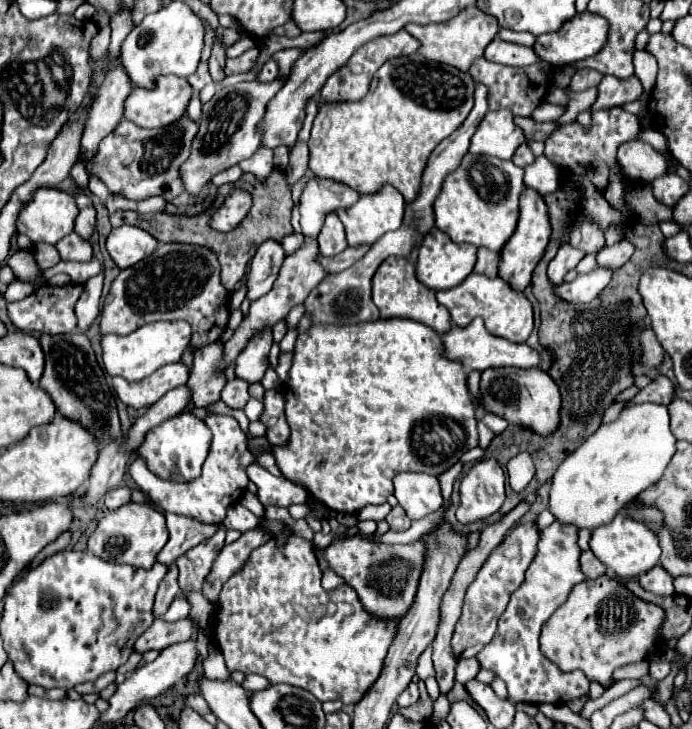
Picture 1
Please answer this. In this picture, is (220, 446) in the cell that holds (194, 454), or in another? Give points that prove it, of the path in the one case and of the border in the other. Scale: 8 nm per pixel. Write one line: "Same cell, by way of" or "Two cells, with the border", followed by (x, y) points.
Two cells, with the border (163, 478), (175, 483), (188, 483), (201, 476), (204, 460), (208, 456), (210, 442), (212, 441), (212, 433), (203, 420)

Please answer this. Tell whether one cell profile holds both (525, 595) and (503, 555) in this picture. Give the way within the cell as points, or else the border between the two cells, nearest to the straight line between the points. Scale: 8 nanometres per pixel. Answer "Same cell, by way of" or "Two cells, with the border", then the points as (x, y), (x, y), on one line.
Two cells, with the border (492, 639), (496, 633), (500, 616), (506, 611), (511, 595), (524, 582), (526, 570), (536, 557), (537, 545), (540, 541), (540, 531)

